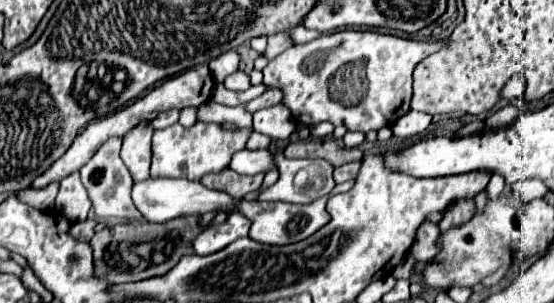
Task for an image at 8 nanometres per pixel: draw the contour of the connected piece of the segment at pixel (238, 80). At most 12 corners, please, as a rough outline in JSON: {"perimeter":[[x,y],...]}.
{"perimeter":[[242,70],[227,76],[227,89],[245,91],[251,87],[249,76]]}

